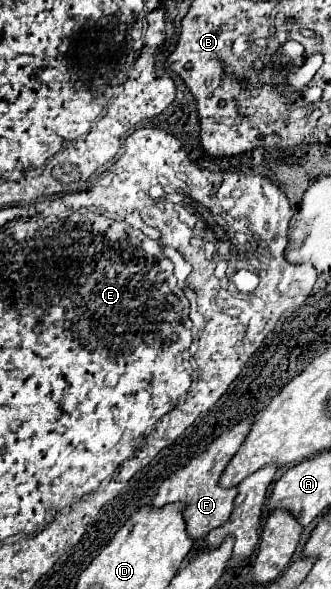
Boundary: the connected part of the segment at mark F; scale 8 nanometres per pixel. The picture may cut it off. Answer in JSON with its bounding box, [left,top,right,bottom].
[151,418,251,542]

